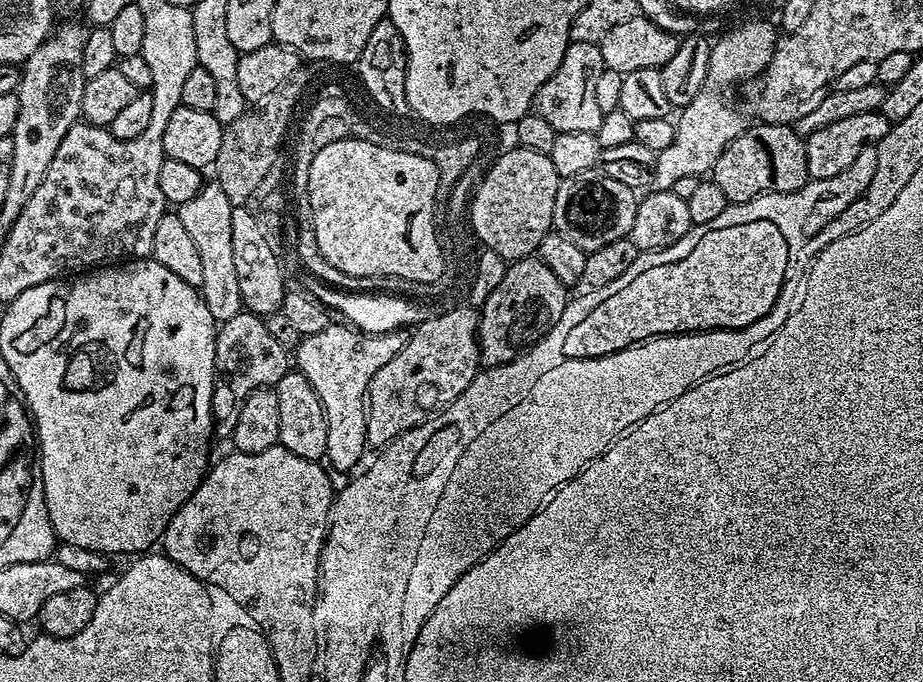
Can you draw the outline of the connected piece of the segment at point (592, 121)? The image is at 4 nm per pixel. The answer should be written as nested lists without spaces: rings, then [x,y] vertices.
[[[571,42],[566,54],[562,54],[562,62],[558,62],[558,70],[547,77],[536,90],[534,101],[535,115],[546,118],[555,132],[573,132],[586,130],[596,132],[602,126],[605,112],[598,110],[598,102],[594,99],[594,89],[598,82],[598,74],[604,72],[604,59],[599,44],[594,42]]]

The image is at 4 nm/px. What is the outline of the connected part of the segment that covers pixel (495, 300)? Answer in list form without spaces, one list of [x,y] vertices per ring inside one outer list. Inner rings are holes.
[[[539,258],[511,261],[504,269],[502,282],[494,286],[494,290],[488,295],[478,312],[481,365],[484,368],[493,368],[513,360],[515,356],[531,348],[556,325],[558,318],[562,318],[562,310],[567,306],[569,299],[569,289]]]

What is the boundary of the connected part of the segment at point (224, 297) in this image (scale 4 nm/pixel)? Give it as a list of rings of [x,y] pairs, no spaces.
[[[208,182],[203,185],[203,188],[194,198],[190,198],[189,201],[179,205],[178,208],[182,223],[185,224],[186,231],[189,232],[194,246],[198,249],[198,255],[202,258],[202,286],[198,291],[204,297],[206,310],[210,310],[210,314],[218,322],[234,318],[234,314],[238,314],[244,308],[242,290],[238,290],[238,273],[234,270],[234,242],[230,235],[230,218],[232,217],[233,207],[230,198],[226,198],[226,194],[222,194],[220,185],[215,182]]]

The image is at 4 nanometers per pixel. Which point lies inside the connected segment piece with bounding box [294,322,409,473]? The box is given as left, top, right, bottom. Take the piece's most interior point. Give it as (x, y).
(339, 362)

